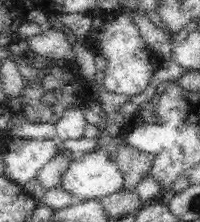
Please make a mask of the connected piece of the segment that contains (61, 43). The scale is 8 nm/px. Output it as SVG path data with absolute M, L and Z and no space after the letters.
M56 28L43 31L43 33L28 37L29 52L54 61L56 59L66 59L68 61L75 59L73 44L76 41L74 37L68 38L64 32Z

